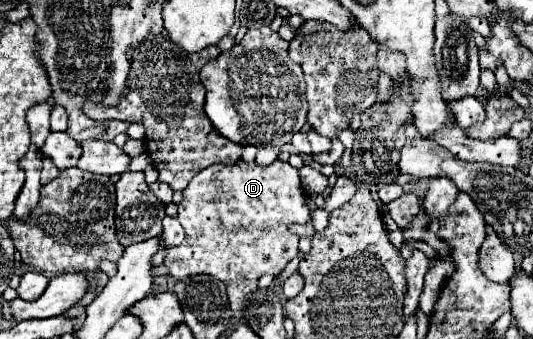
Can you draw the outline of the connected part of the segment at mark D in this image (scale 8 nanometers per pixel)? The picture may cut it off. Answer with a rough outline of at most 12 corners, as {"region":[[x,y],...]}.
{"region":[[201,170],[179,204],[175,280],[225,282],[233,312],[297,256],[297,170]]}

